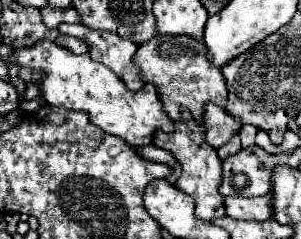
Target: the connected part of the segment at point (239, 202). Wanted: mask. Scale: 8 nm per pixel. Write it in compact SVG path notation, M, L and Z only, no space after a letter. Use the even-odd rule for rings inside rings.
M262 195L262 197L226 197L224 199L226 211L232 219L246 219L246 221L266 221L274 217L274 207L272 207L272 197Z

